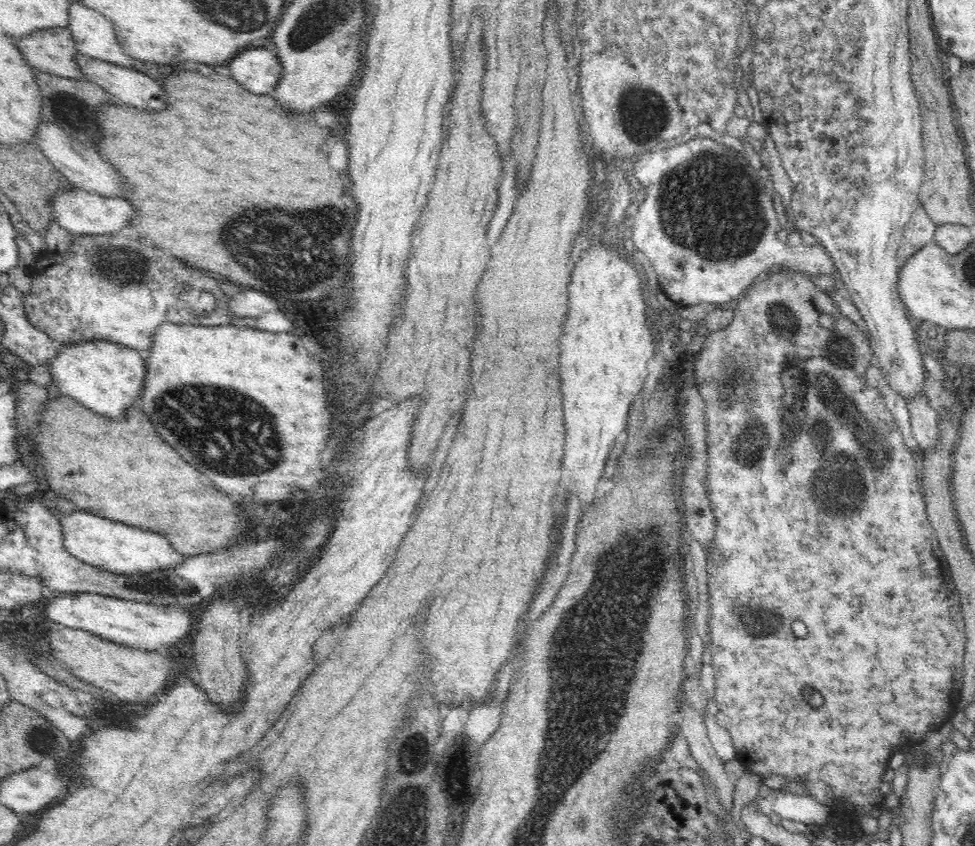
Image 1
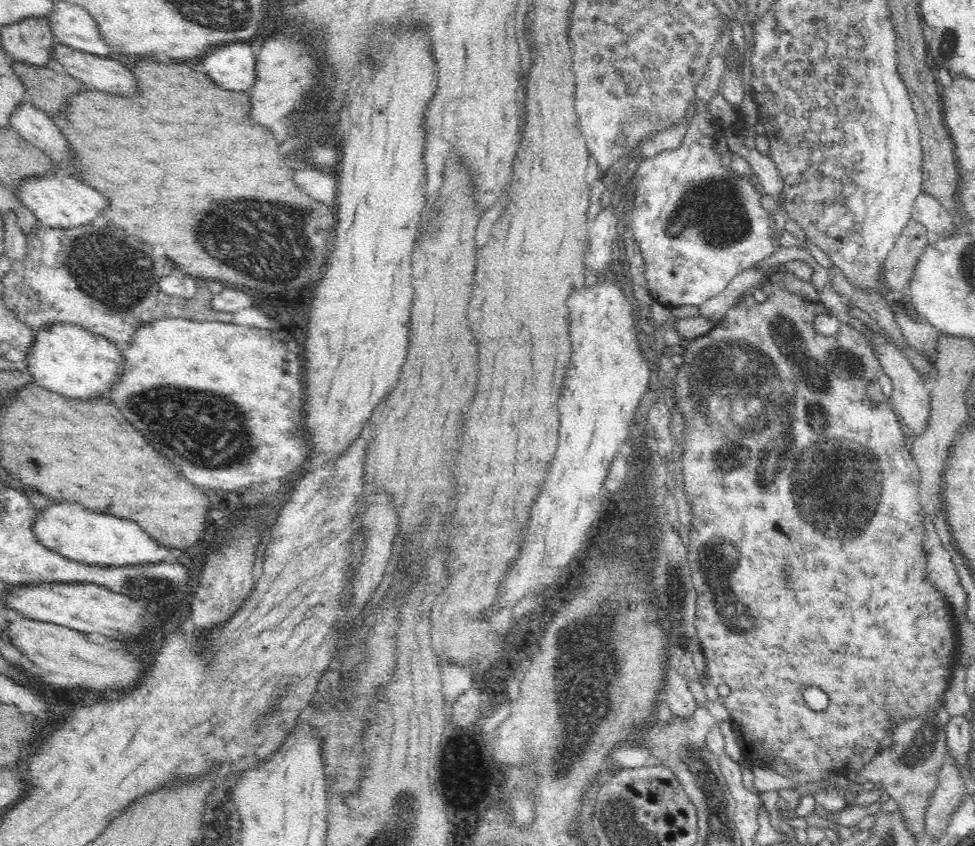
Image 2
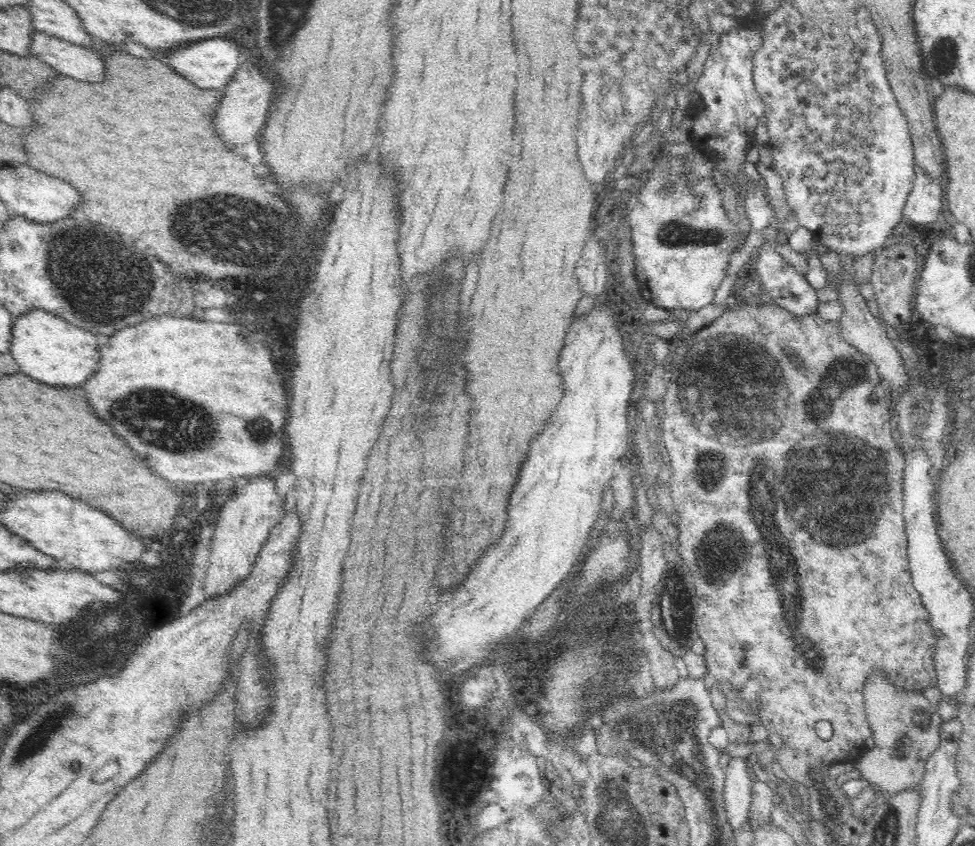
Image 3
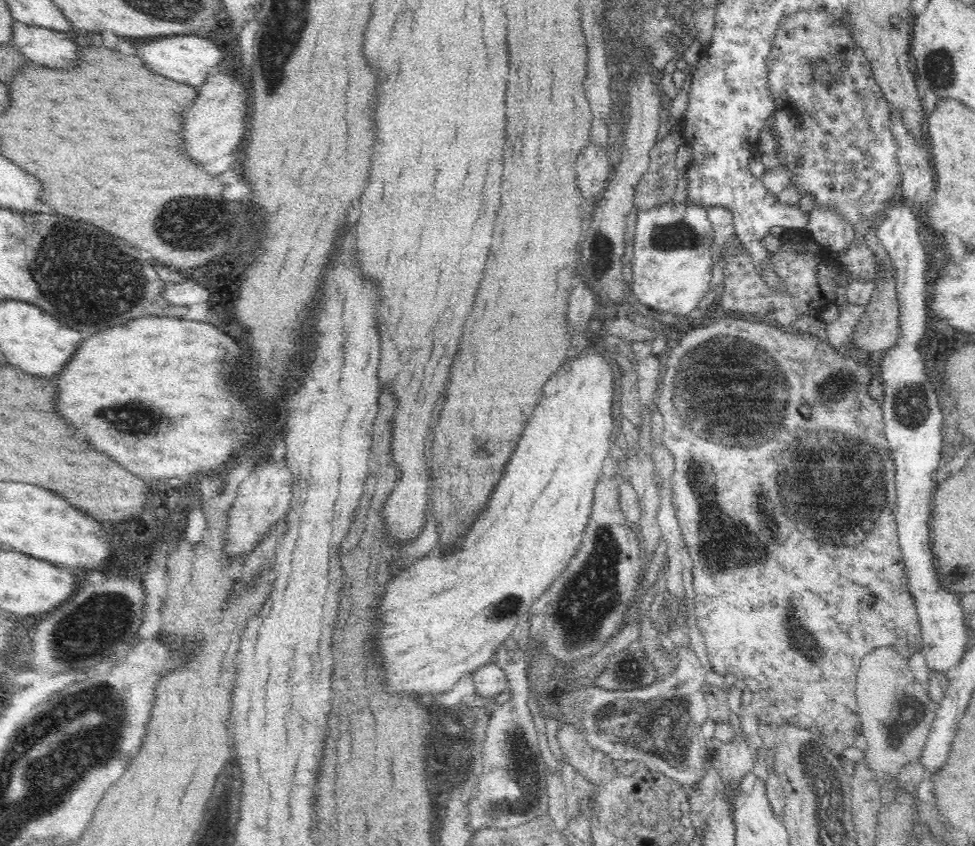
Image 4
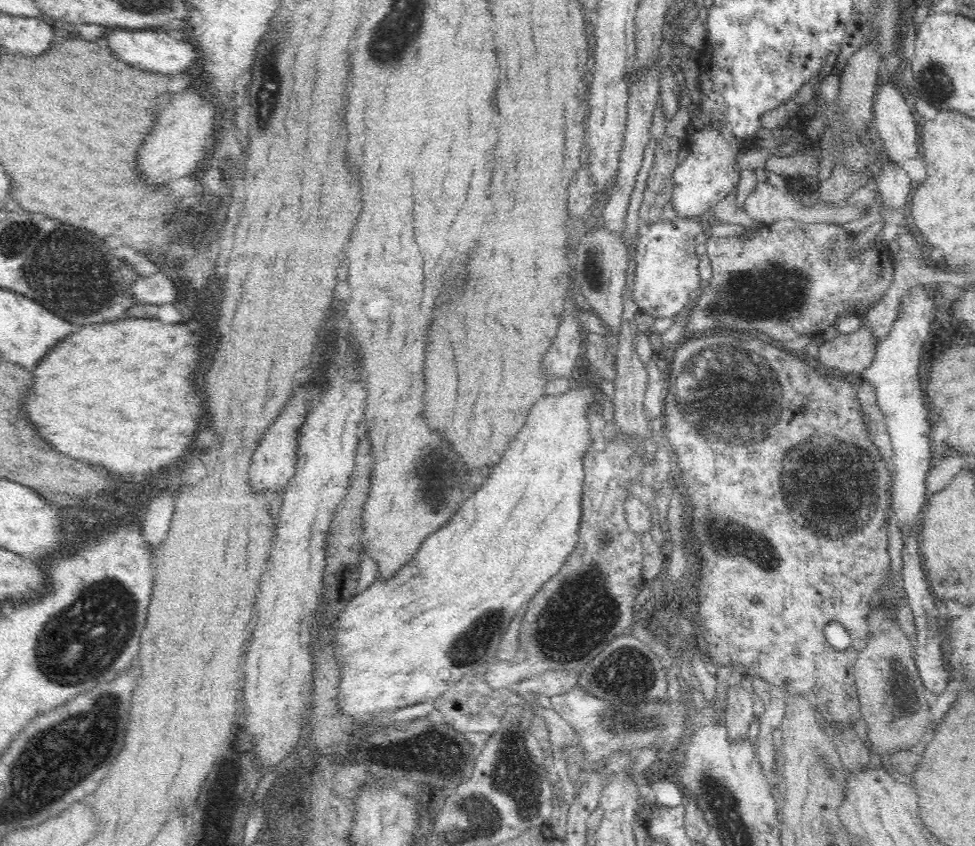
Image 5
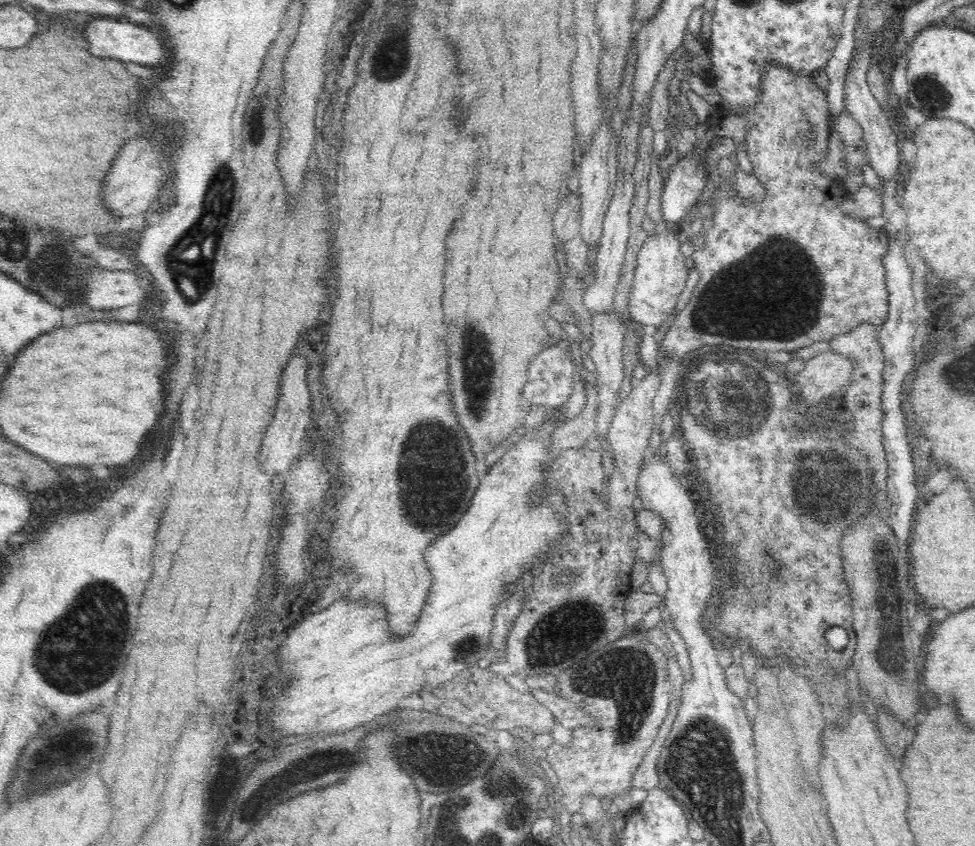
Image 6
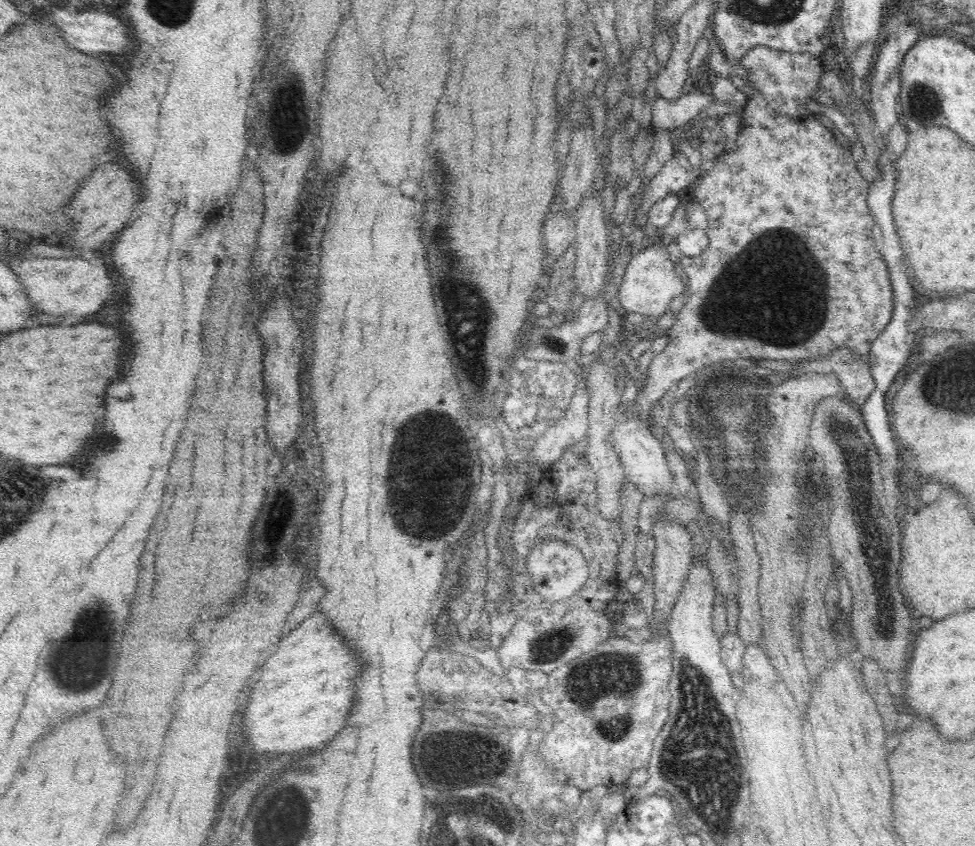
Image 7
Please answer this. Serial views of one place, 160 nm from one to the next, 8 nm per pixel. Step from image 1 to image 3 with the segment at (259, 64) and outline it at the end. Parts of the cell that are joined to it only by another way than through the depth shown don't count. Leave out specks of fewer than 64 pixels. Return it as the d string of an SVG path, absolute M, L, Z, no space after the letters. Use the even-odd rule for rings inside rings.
M220 38L200 40L196 44L188 44L184 48L168 50L164 58L166 58L166 65L182 74L192 84L196 84L198 88L224 88L241 64L240 52L234 46L234 42L220 40Z

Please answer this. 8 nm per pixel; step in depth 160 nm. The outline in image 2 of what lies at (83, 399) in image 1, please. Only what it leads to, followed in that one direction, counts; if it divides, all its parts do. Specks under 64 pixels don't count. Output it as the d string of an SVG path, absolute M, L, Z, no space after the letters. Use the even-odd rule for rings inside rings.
M54 323L42 330L35 331L34 344L29 348L26 358L27 369L31 372L33 383L66 398L89 399L96 395L105 396L110 389L118 384L120 376L125 372L121 348L119 344L114 344L112 341L78 325Z

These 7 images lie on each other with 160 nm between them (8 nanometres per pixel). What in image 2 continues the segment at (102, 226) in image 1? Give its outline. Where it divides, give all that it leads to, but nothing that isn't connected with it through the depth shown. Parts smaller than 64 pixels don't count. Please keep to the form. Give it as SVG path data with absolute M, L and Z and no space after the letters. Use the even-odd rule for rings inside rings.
M63 173L28 178L17 188L16 195L19 201L33 212L40 226L53 229L74 228L100 222L103 210L108 206L106 198L98 190Z

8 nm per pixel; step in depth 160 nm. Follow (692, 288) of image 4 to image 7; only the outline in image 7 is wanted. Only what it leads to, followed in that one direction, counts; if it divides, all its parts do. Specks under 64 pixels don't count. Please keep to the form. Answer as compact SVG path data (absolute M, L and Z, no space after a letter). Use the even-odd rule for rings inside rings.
M654 244L650 248L642 246L636 250L628 262L623 274L623 281L617 288L617 298L623 306L624 313L635 312L645 317L660 318L669 304L683 292L687 292L686 280L678 275L678 266L670 260L667 248Z

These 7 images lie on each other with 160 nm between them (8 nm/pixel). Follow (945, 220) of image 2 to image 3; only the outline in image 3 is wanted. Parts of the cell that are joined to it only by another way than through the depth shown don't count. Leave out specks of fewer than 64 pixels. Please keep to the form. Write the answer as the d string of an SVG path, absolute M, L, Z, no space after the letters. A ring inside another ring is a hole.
M916 165L916 178L903 208L905 220L938 230L942 219L942 196L942 186L938 180Z

